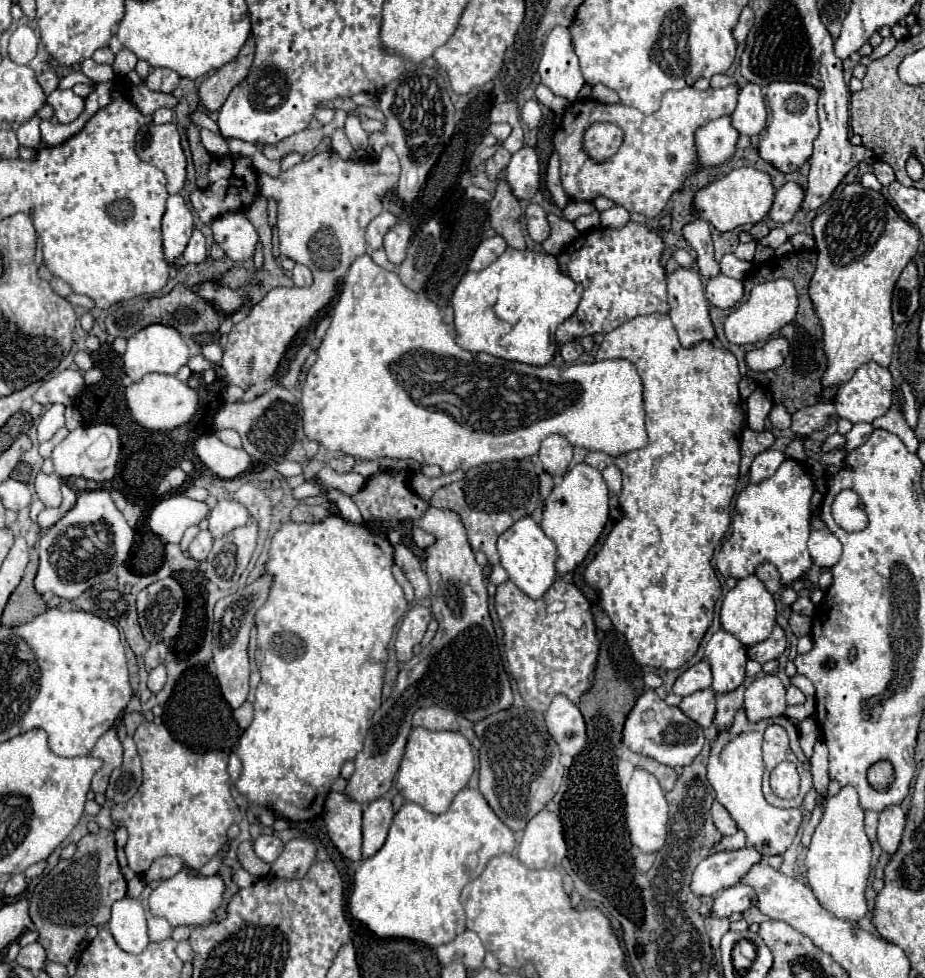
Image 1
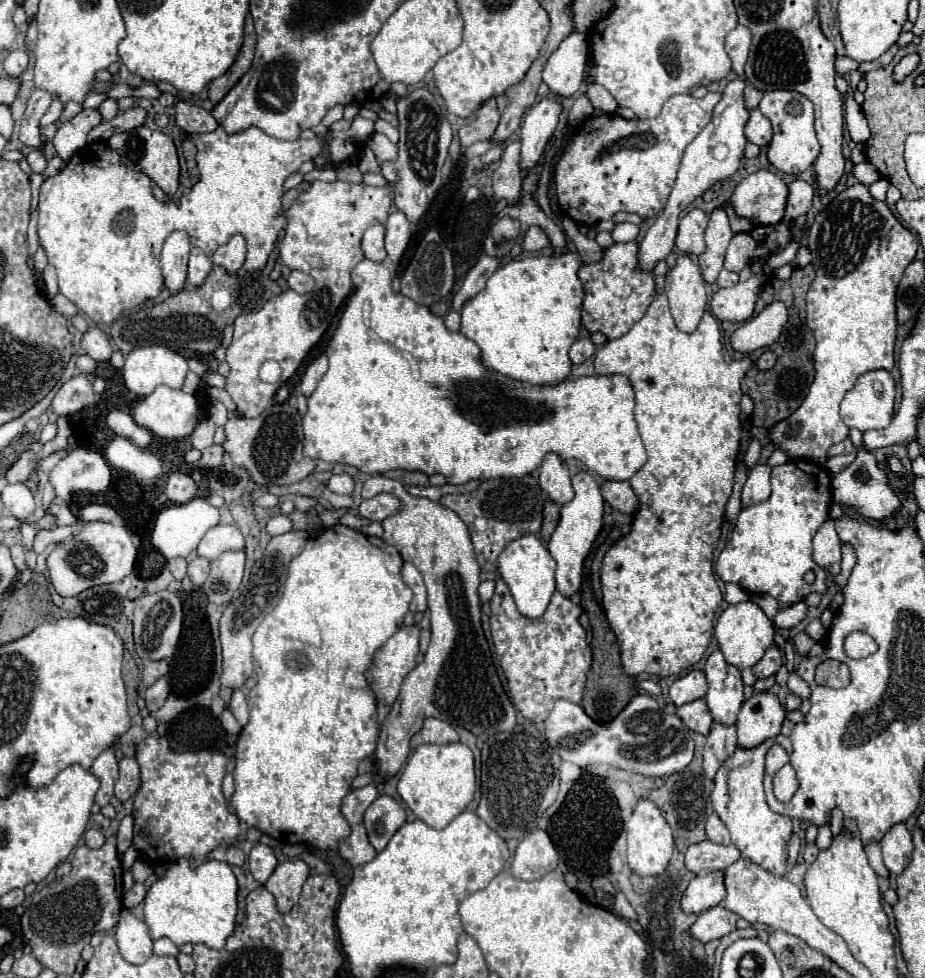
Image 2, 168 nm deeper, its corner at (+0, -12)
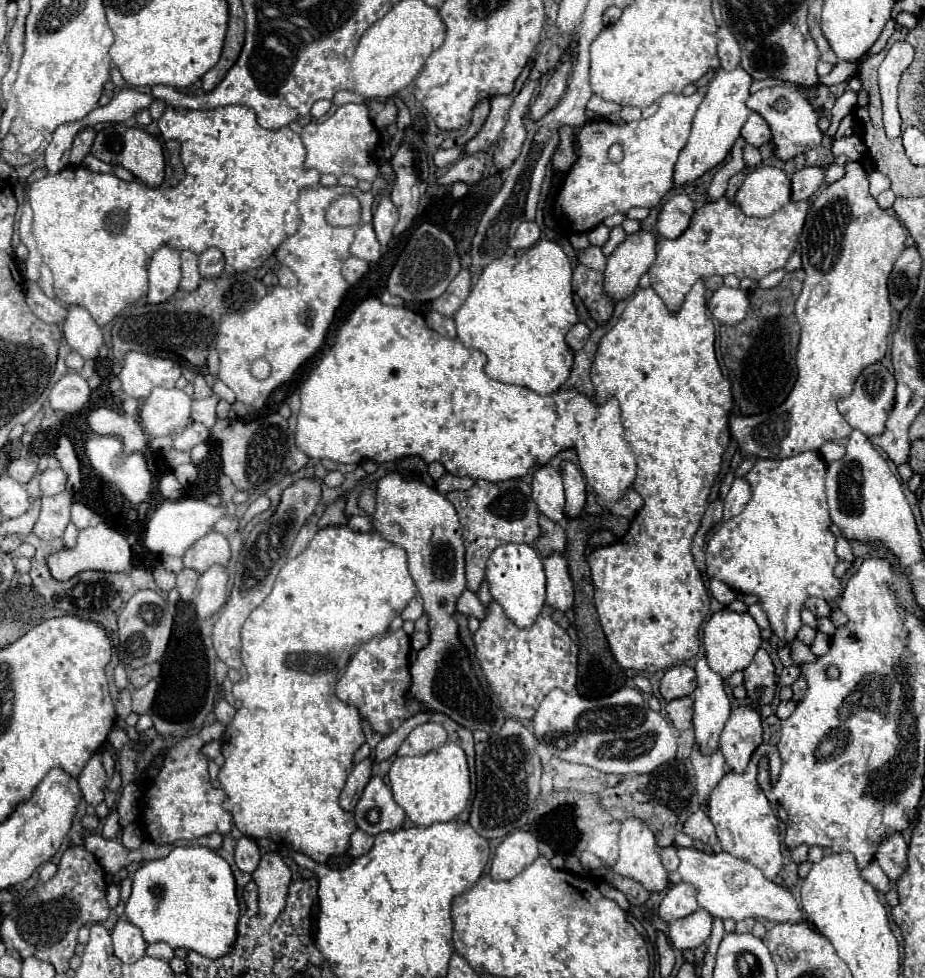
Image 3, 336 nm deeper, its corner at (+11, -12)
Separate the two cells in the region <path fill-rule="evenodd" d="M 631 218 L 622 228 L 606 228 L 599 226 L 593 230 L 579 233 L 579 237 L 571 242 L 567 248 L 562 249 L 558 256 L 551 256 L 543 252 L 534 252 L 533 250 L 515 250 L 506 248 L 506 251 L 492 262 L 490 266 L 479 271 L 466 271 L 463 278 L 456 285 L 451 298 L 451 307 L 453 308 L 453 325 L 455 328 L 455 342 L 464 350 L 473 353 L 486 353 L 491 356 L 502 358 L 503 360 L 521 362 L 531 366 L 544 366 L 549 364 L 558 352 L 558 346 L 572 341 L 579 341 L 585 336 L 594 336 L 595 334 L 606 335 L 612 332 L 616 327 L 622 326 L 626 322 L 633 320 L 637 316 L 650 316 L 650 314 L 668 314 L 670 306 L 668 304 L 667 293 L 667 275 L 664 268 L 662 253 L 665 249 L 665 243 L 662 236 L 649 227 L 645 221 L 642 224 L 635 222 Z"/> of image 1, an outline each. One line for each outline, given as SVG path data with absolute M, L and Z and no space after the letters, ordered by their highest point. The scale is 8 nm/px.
M631 218L622 228L599 226L579 233L579 237L556 256L560 273L584 287L576 312L555 332L557 346L585 336L606 335L637 316L669 313L668 274L661 262L664 240L645 221L638 224L635 220Z
M507 247L506 251L484 270L463 273L463 278L456 285L451 298L455 342L468 352L486 353L531 366L544 366L549 364L558 352L555 341L558 326L576 312L583 292L582 285L560 273L556 256Z

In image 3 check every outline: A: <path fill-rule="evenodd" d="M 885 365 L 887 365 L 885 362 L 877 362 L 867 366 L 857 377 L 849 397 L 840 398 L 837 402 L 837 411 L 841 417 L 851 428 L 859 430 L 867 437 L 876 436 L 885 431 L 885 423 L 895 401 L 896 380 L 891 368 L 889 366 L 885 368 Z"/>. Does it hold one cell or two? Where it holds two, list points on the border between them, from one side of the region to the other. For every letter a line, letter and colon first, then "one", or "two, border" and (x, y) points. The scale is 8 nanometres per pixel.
A: one

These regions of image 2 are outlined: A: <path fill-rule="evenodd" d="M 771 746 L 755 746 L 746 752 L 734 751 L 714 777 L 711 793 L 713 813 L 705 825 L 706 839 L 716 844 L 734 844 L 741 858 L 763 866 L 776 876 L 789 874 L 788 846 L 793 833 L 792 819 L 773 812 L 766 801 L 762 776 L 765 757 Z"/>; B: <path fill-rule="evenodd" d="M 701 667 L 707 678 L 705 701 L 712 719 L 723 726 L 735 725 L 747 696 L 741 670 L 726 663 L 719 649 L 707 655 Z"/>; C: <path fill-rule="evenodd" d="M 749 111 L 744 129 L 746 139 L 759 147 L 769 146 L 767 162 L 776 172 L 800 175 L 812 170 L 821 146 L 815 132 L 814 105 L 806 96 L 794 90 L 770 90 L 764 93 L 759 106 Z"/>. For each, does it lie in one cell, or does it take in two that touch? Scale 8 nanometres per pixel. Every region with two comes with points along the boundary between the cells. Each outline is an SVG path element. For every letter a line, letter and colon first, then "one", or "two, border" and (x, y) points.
A: two, border (713, 813), (727, 827), (731, 842)
B: one
C: two, border (757, 108), (769, 119), (772, 127), (769, 145)

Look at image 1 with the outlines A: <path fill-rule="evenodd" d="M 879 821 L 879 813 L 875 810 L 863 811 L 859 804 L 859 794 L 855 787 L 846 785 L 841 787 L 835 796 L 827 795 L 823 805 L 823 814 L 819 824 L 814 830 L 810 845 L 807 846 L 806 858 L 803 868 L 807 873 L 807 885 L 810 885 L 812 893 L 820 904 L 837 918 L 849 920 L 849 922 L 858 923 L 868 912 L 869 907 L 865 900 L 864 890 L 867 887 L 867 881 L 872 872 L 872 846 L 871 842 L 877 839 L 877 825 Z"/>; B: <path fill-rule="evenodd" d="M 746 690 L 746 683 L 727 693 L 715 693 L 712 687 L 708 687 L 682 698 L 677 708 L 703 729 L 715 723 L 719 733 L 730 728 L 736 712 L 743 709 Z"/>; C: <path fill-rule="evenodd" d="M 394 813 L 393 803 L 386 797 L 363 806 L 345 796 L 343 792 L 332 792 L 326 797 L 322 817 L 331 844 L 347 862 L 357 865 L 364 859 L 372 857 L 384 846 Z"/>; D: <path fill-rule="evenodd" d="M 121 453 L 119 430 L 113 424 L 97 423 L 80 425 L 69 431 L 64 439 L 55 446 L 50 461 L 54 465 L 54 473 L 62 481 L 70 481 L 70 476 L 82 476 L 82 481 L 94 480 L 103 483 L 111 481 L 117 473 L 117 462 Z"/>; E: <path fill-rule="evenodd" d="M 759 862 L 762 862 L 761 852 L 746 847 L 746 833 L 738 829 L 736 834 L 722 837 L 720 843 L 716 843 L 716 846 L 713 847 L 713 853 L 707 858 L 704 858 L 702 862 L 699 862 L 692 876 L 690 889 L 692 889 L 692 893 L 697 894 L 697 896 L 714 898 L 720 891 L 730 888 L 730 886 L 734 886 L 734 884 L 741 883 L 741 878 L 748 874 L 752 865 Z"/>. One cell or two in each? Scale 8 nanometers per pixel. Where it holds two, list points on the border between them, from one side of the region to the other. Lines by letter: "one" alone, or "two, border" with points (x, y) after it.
A: two, border (864, 811), (864, 830), (871, 841)
B: two, border (715, 693), (715, 708), (714, 722)
C: two, border (363, 806), (361, 833), (361, 860)
D: one
E: two, border (745, 847), (729, 849), (713, 851)

